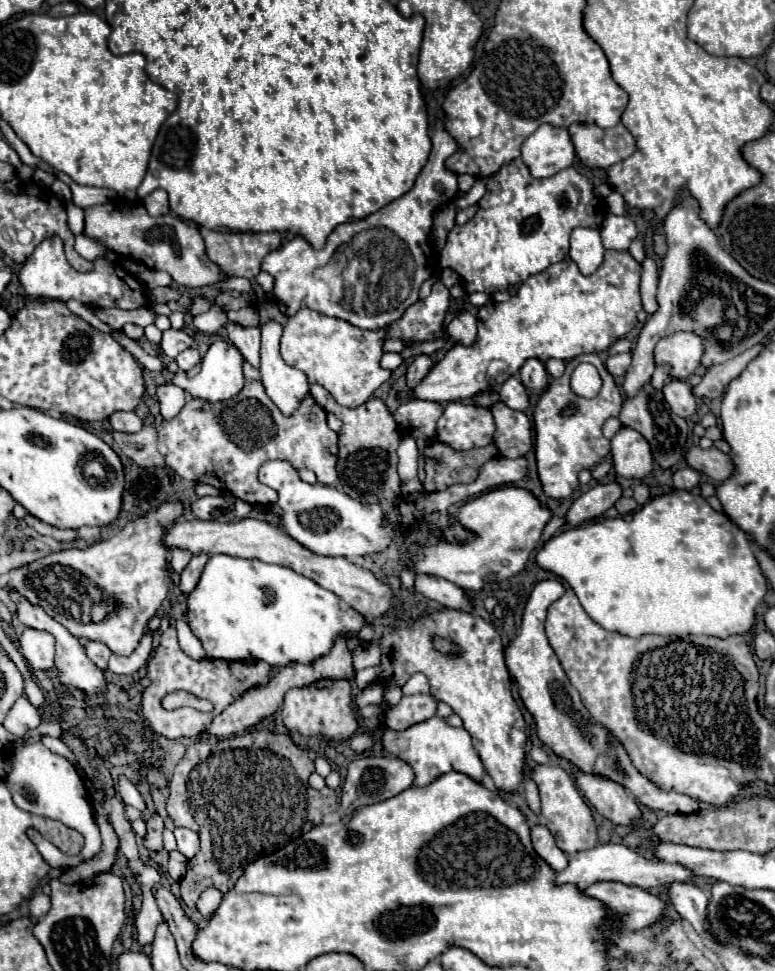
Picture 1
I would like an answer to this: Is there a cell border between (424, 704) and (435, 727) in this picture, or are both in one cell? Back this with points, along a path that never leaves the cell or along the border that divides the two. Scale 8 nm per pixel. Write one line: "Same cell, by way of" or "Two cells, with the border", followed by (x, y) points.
Two cells, with the border (382, 728), (388, 727), (396, 732), (404, 731), (411, 728), (414, 724), (425, 722), (436, 715)

